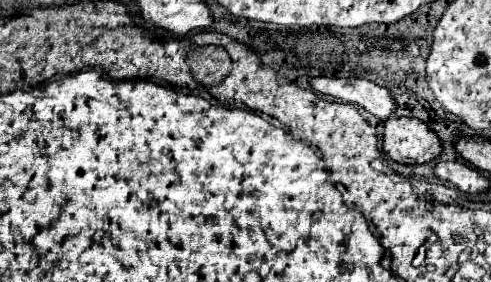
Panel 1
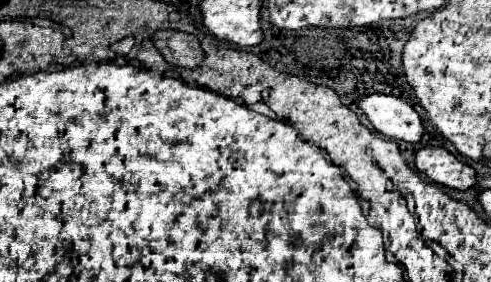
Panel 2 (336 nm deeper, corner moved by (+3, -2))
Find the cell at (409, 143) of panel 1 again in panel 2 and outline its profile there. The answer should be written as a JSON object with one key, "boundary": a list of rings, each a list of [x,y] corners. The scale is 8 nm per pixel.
{"boundary":[[[435,145],[419,147],[415,153],[415,165],[431,181],[441,183],[445,187],[465,191],[475,185],[475,169],[459,161],[445,147]]]}

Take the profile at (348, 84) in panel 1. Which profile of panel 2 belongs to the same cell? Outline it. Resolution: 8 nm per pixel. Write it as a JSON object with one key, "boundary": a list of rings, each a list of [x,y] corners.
{"boundary":[[[385,93],[363,95],[359,99],[359,109],[371,121],[371,125],[387,137],[395,137],[409,143],[417,143],[423,137],[419,115],[401,97]]]}

